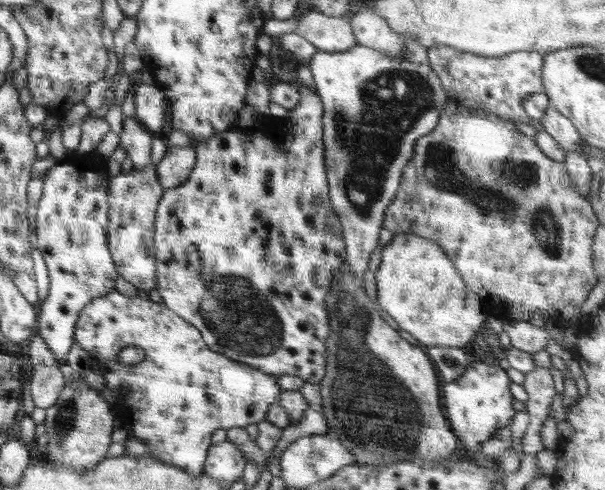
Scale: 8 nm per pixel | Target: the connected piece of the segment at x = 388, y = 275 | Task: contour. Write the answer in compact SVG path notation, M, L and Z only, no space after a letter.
M406 233L393 235L392 240L384 246L375 279L377 302L381 310L394 318L401 328L401 333L423 348L431 346L462 348L468 342L472 342L476 335L485 332L482 324L489 312L484 301L466 286L462 276L454 268L454 262L450 262L440 246L428 238Z

